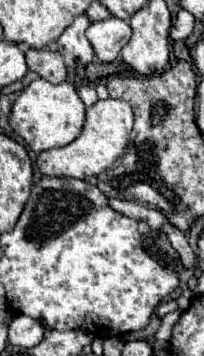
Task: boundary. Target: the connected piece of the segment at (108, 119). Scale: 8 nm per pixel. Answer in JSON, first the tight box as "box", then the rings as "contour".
{"box":[36,98,134,180],"contour":[[[114,98],[98,100],[94,106],[86,108],[86,122],[82,134],[68,146],[40,152],[36,164],[44,176],[78,178],[78,180],[98,176],[102,170],[108,170],[114,164],[114,160],[124,152],[133,123],[134,114],[126,100],[114,100]]]}

